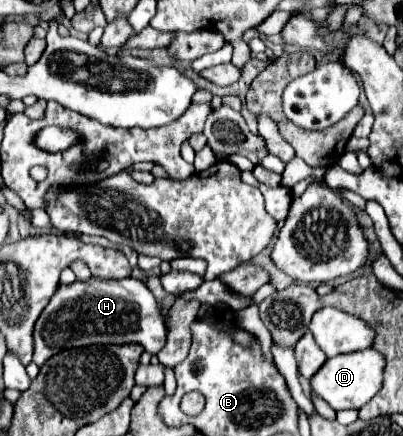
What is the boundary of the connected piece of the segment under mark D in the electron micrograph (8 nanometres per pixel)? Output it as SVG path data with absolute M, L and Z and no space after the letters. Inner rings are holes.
M367 348L351 354L339 354L329 358L321 366L321 370L311 378L311 390L317 392L323 400L327 400L333 410L343 410L343 408L359 410L381 390L383 368L385 368L385 358L375 348Z

